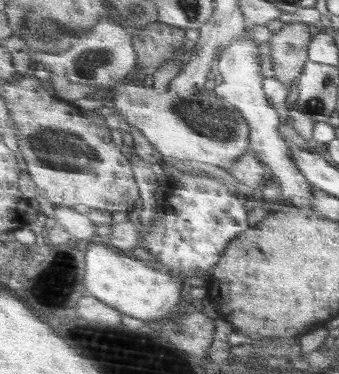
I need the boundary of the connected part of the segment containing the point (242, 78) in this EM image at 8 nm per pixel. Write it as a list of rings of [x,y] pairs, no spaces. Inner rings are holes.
[[[242,35],[232,47],[224,49],[218,58],[216,68],[219,80],[215,91],[226,102],[238,107],[247,117],[251,125],[252,152],[271,168],[281,185],[282,193],[290,199],[300,197],[304,201],[303,206],[309,207],[310,201],[314,199],[314,189],[317,187],[298,168],[292,156],[292,144],[288,143],[280,132],[282,117],[272,104],[272,100],[268,98],[268,93],[264,91],[266,77],[262,73],[263,57],[260,54],[260,43],[256,39]]]

